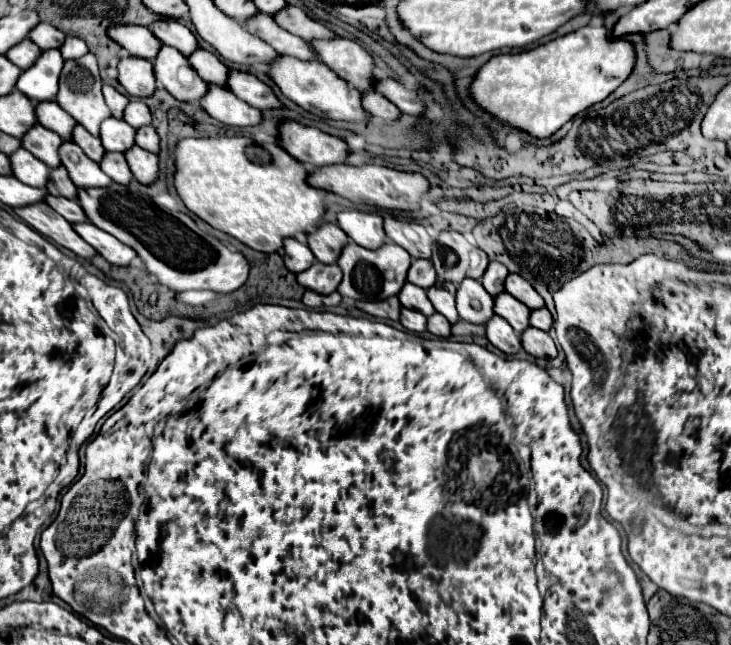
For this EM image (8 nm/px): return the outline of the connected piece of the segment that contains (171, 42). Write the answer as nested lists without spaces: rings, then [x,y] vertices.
[[[160,20],[150,24],[148,28],[156,38],[160,38],[164,46],[174,46],[184,56],[188,56],[190,52],[194,52],[194,48],[198,48],[194,34],[176,20]]]

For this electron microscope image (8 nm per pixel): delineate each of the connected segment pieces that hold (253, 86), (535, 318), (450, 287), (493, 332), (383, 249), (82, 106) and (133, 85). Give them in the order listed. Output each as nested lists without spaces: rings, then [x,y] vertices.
[[[228,70],[228,90],[236,94],[240,100],[248,102],[250,106],[258,110],[268,110],[268,108],[280,108],[282,104],[274,96],[272,88],[260,82],[256,76],[238,72],[238,70]]]
[[[540,308],[540,310],[532,310],[530,312],[530,326],[536,326],[538,330],[548,332],[552,328],[552,314],[548,308]]]
[[[436,280],[436,284],[426,290],[426,294],[428,294],[432,306],[436,308],[436,312],[440,312],[442,316],[446,316],[446,320],[450,324],[458,322],[458,312],[456,312],[456,306],[454,306],[456,286],[452,282]]]
[[[492,316],[486,324],[486,336],[490,340],[490,344],[494,344],[498,350],[502,350],[504,354],[516,354],[522,350],[520,344],[520,336],[512,330],[512,326],[508,326],[508,322],[500,316]]]
[[[348,242],[338,258],[338,266],[344,274],[338,292],[352,300],[384,300],[388,296],[396,296],[406,282],[406,272],[410,264],[412,256],[408,256],[408,252],[404,252],[398,244],[386,242],[376,250],[366,250],[354,242]]]
[[[88,52],[80,60],[68,60],[68,62],[64,62],[64,68],[60,72],[60,90],[56,94],[56,102],[78,124],[82,124],[92,136],[98,136],[100,122],[110,116],[110,110],[104,104],[104,98],[102,98],[102,90],[100,88],[102,88],[102,80],[100,80],[100,74],[98,74],[96,56],[92,56]]]
[[[122,58],[118,62],[118,82],[126,88],[130,96],[148,98],[156,90],[156,78],[152,70],[152,62],[144,58]]]

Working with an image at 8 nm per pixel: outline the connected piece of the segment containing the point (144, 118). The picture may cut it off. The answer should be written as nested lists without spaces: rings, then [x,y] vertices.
[[[130,100],[126,106],[126,112],[124,112],[124,120],[132,128],[140,128],[140,126],[146,126],[152,122],[152,114],[142,100]]]

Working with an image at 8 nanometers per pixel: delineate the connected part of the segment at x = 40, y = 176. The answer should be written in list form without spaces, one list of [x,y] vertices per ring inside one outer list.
[[[24,148],[16,150],[8,156],[12,164],[12,176],[16,176],[22,184],[28,184],[32,188],[44,188],[50,178],[50,168],[42,164],[38,158],[34,158]]]

